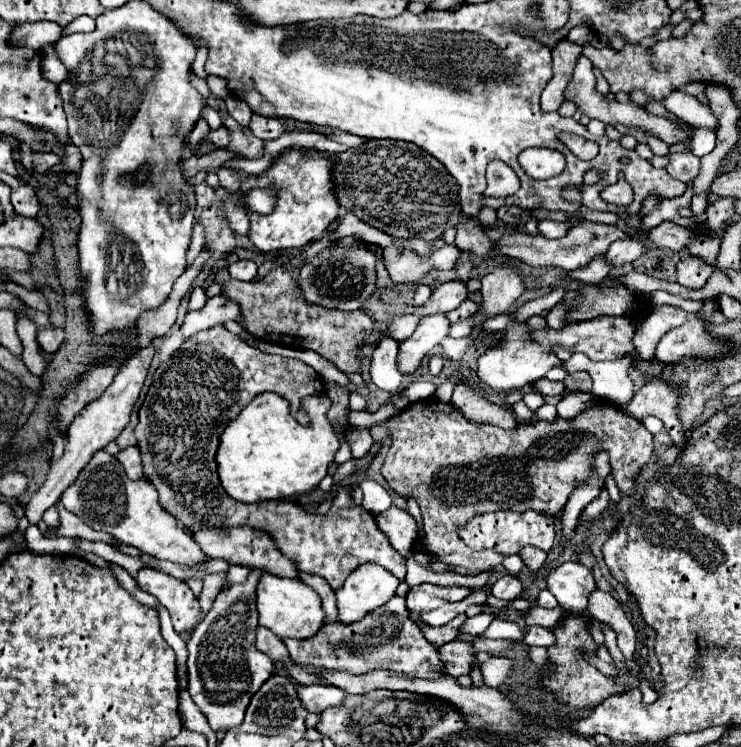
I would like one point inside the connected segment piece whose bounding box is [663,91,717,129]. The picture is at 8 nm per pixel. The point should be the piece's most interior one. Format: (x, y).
(686, 107)

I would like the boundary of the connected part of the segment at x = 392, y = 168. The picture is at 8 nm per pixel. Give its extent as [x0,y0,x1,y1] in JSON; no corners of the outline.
[335,139,461,245]

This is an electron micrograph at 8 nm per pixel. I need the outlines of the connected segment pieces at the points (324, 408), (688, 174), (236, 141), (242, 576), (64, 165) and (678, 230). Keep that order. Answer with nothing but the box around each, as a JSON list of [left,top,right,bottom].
[[215,393,339,503],[665,151,699,183],[223,115,263,159],[227,565,249,585],[59,143,81,173],[649,221,691,251]]

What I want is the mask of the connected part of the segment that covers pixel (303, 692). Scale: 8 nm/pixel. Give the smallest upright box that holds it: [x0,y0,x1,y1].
[297,685,347,713]

